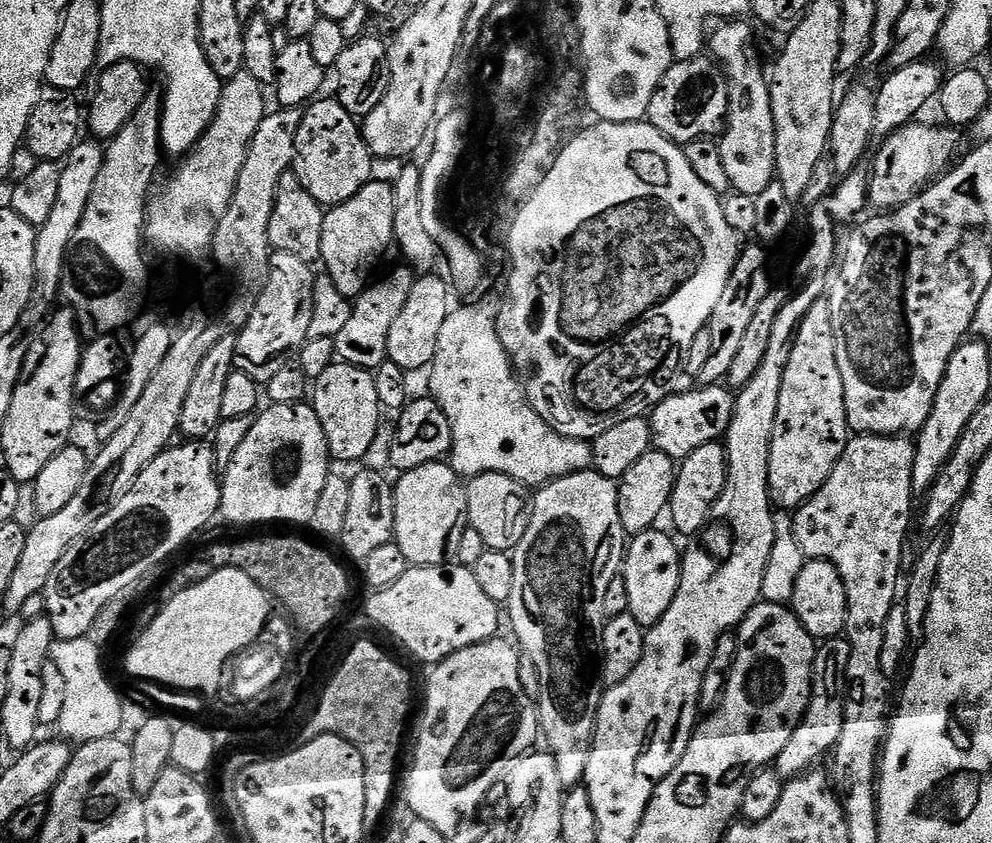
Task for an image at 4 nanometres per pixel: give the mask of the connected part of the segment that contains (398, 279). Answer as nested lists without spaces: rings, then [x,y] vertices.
[[[396,268],[389,276],[382,277],[377,284],[376,281],[369,283],[368,287],[355,297],[350,322],[346,322],[346,330],[342,330],[334,340],[336,352],[340,355],[337,357],[343,363],[369,370],[384,365],[385,360],[388,359],[391,334],[406,306],[413,283],[414,277],[406,269]]]

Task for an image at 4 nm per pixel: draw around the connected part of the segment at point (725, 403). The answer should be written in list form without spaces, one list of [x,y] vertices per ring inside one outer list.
[[[704,386],[699,389],[700,396],[696,392],[677,391],[668,399],[657,404],[650,412],[650,423],[652,426],[652,443],[655,451],[664,452],[677,462],[683,460],[690,454],[694,454],[699,430],[705,441],[716,442],[727,437],[728,427],[732,421],[732,410],[734,407],[733,393],[728,393],[724,386]]]

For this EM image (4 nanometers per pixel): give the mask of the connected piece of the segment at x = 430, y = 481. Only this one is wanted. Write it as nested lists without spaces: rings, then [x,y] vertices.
[[[437,462],[434,464],[427,464],[426,466],[418,466],[414,470],[403,473],[395,481],[394,487],[396,490],[396,535],[394,537],[395,543],[399,544],[400,549],[406,558],[408,559],[409,565],[412,566],[440,566],[445,563],[453,555],[454,550],[456,550],[460,545],[460,535],[463,534],[466,527],[466,521],[468,519],[468,490],[465,481],[462,479],[459,472],[452,467],[451,463],[448,462]]]

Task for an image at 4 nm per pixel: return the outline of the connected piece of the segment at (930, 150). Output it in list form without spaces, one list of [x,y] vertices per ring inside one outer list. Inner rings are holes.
[[[913,122],[904,125],[883,141],[884,144],[876,152],[876,161],[870,167],[870,179],[868,181],[868,202],[876,210],[895,210],[901,208],[906,202],[920,195],[929,184],[944,175],[946,169],[953,163],[952,155],[960,144],[960,136],[955,127],[943,126],[939,128],[936,124],[920,124]]]

